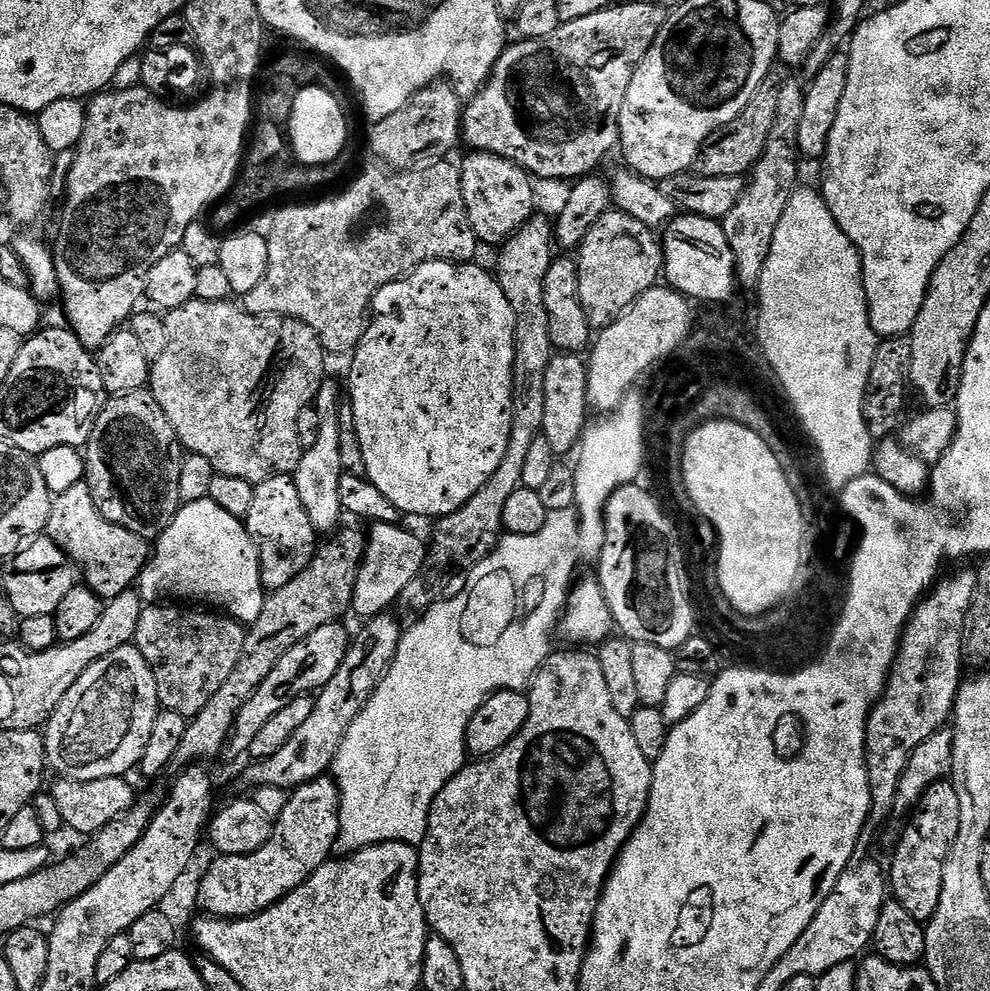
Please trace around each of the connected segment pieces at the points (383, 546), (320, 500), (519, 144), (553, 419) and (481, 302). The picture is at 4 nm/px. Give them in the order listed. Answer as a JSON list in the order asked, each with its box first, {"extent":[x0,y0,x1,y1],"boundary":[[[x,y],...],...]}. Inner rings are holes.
[{"extent":[351,524,426,618],"boundary":[[[372,524],[366,536],[364,561],[358,570],[358,582],[354,586],[351,611],[363,618],[371,618],[389,611],[391,604],[400,599],[402,590],[414,582],[426,555],[425,541],[420,541],[400,524]]]},{"extent":[294,379,346,534],"boundary":[[[325,379],[318,390],[314,406],[318,410],[318,442],[314,446],[303,449],[300,461],[294,473],[298,498],[302,498],[302,506],[315,526],[317,533],[332,534],[341,527],[340,516],[345,515],[342,498],[338,494],[340,480],[346,475],[342,466],[342,454],[338,450],[338,434],[340,433],[340,409],[342,407],[342,388]],[[328,532],[328,533],[324,533]]]},{"extent":[462,4,666,182],"boundary":[[[616,4],[598,10],[598,14],[586,14],[586,18],[577,20],[565,20],[561,23],[550,38],[538,38],[537,40],[517,39],[505,47],[504,52],[498,58],[498,62],[492,71],[492,77],[484,83],[484,87],[467,101],[462,112],[462,140],[469,149],[477,152],[494,152],[499,156],[505,156],[518,166],[525,168],[533,177],[541,176],[544,180],[568,180],[575,182],[589,174],[595,173],[596,168],[608,155],[617,151],[620,142],[620,115],[622,114],[622,102],[626,102],[626,90],[636,73],[636,67],[644,61],[644,55],[650,50],[650,46],[658,38],[666,19],[665,9],[660,9],[656,4]]]},{"extent":[542,352,590,458],"boundary":[[[574,352],[553,355],[550,366],[546,366],[546,415],[542,417],[542,438],[550,442],[550,450],[554,450],[558,458],[577,451],[584,439],[584,430],[590,424],[588,412],[588,365],[585,357]]]},{"extent":[346,260,516,518],"boundary":[[[431,260],[403,276],[398,280],[391,280],[386,286],[382,286],[382,290],[378,290],[378,294],[374,294],[372,299],[372,308],[378,310],[381,308],[384,313],[380,317],[373,319],[369,323],[368,328],[364,331],[364,339],[355,352],[351,353],[352,369],[348,372],[348,388],[346,384],[346,396],[350,401],[350,407],[354,414],[354,426],[358,430],[358,442],[362,446],[362,462],[366,462],[366,470],[364,476],[374,486],[378,486],[378,490],[382,490],[382,494],[386,494],[386,498],[390,498],[390,502],[405,517],[408,516],[432,516],[431,518],[439,518],[446,514],[454,514],[454,510],[458,510],[462,506],[466,506],[466,502],[470,502],[470,498],[474,498],[474,494],[478,494],[478,490],[482,490],[482,486],[486,486],[486,482],[494,474],[494,470],[498,470],[498,466],[502,466],[502,458],[506,458],[506,446],[510,442],[510,430],[512,429],[512,372],[514,371],[514,350],[516,349],[516,331],[514,330],[514,306],[510,306],[510,302],[506,302],[506,294],[502,294],[502,286],[496,281],[495,275],[491,271],[488,272],[484,268],[479,268],[476,262],[453,262],[451,260]]]}]

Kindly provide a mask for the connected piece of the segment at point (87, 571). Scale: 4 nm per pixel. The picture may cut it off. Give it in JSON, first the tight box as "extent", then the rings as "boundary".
{"extent":[46,482,150,602],"boundary":[[[87,482],[70,486],[70,490],[53,499],[46,536],[76,565],[82,573],[83,583],[93,588],[106,602],[129,591],[139,581],[140,571],[150,559],[149,541],[138,534],[130,534],[126,526],[118,526],[104,517],[98,506],[94,506]]]}

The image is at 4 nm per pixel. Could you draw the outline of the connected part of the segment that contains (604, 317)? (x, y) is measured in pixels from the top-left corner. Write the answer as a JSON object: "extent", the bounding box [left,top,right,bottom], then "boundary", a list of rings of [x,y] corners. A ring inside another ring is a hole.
{"extent":[575,210,664,330],"boundary":[[[619,210],[608,211],[590,226],[590,234],[580,244],[575,261],[578,298],[594,330],[609,328],[646,290],[657,287],[656,279],[661,279],[664,272],[664,250],[657,233]]]}

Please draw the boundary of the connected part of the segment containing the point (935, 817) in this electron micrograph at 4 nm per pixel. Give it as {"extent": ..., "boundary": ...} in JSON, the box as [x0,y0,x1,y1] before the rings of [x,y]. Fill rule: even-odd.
{"extent":[890,779,958,922],"boundary":[[[947,779],[939,780],[916,805],[911,813],[912,825],[904,832],[896,853],[892,856],[892,872],[890,868],[890,892],[895,900],[906,906],[909,914],[921,922],[931,920],[934,910],[938,910],[938,898],[942,898],[942,866],[946,866],[946,858],[950,854],[950,846],[958,834],[958,794],[954,794],[954,786]]]}

